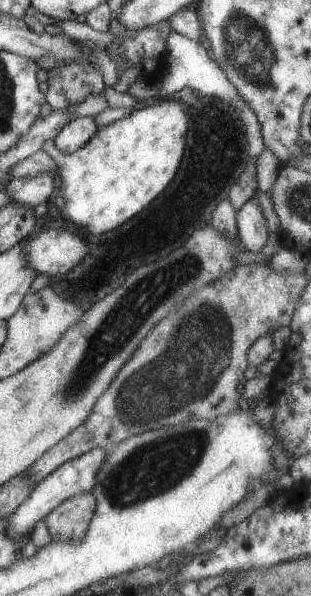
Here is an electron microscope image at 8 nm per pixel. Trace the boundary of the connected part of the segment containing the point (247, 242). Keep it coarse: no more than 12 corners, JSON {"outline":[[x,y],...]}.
{"outline":[[253,196],[237,211],[241,249],[258,252],[268,235]]}

